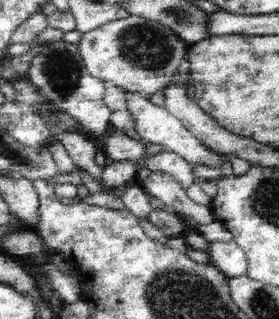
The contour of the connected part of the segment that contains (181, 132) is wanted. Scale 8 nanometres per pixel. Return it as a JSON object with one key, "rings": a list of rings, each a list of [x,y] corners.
{"rings":[[[124,91],[126,110],[130,113],[131,121],[133,122],[133,129],[152,144],[162,144],[165,150],[178,153],[184,160],[193,163],[210,163],[214,167],[220,168],[230,160],[231,156],[226,154],[212,154],[189,130],[184,128],[184,125],[166,107],[161,107],[152,100],[150,97],[139,93]]]}

